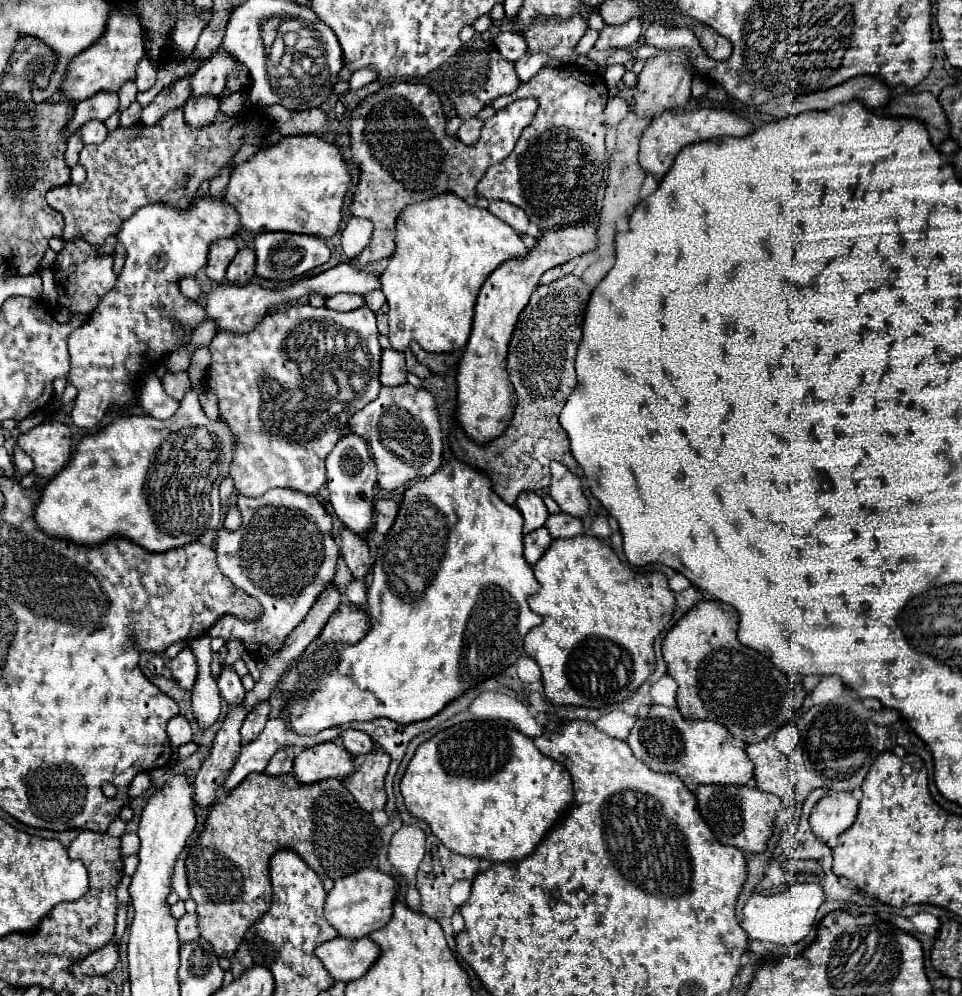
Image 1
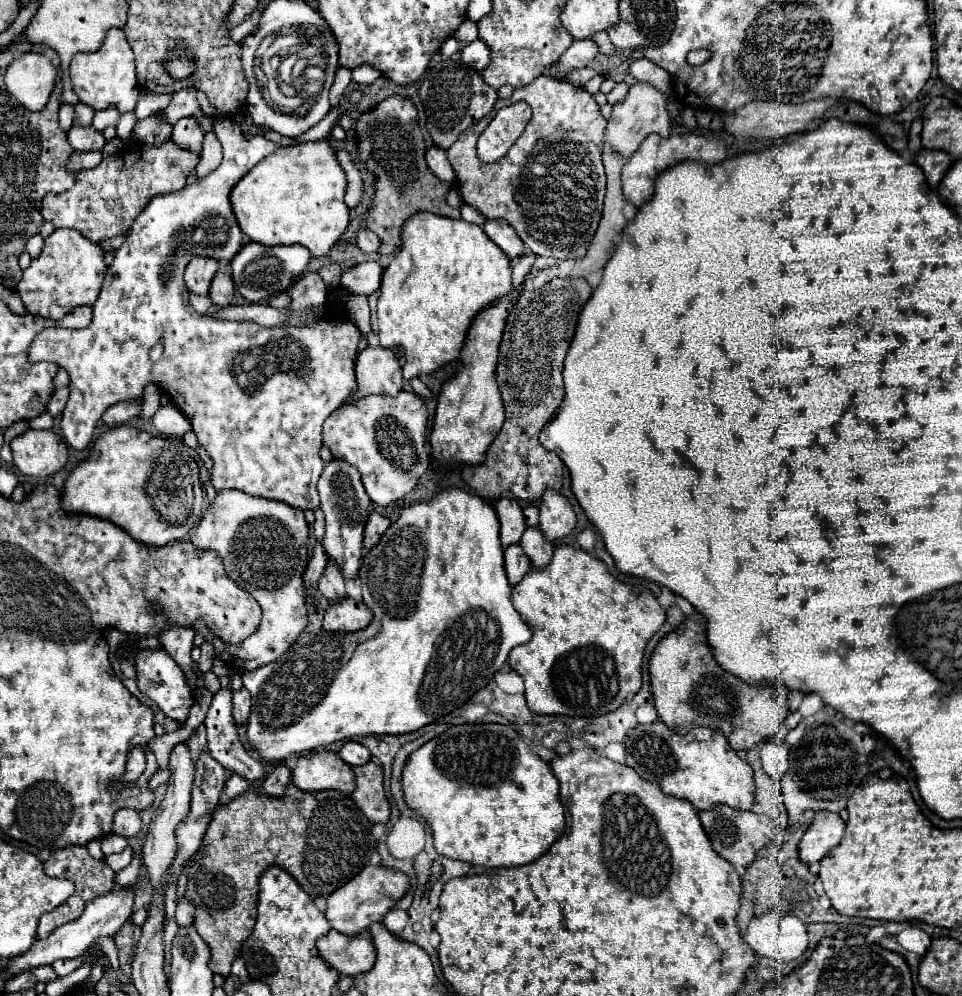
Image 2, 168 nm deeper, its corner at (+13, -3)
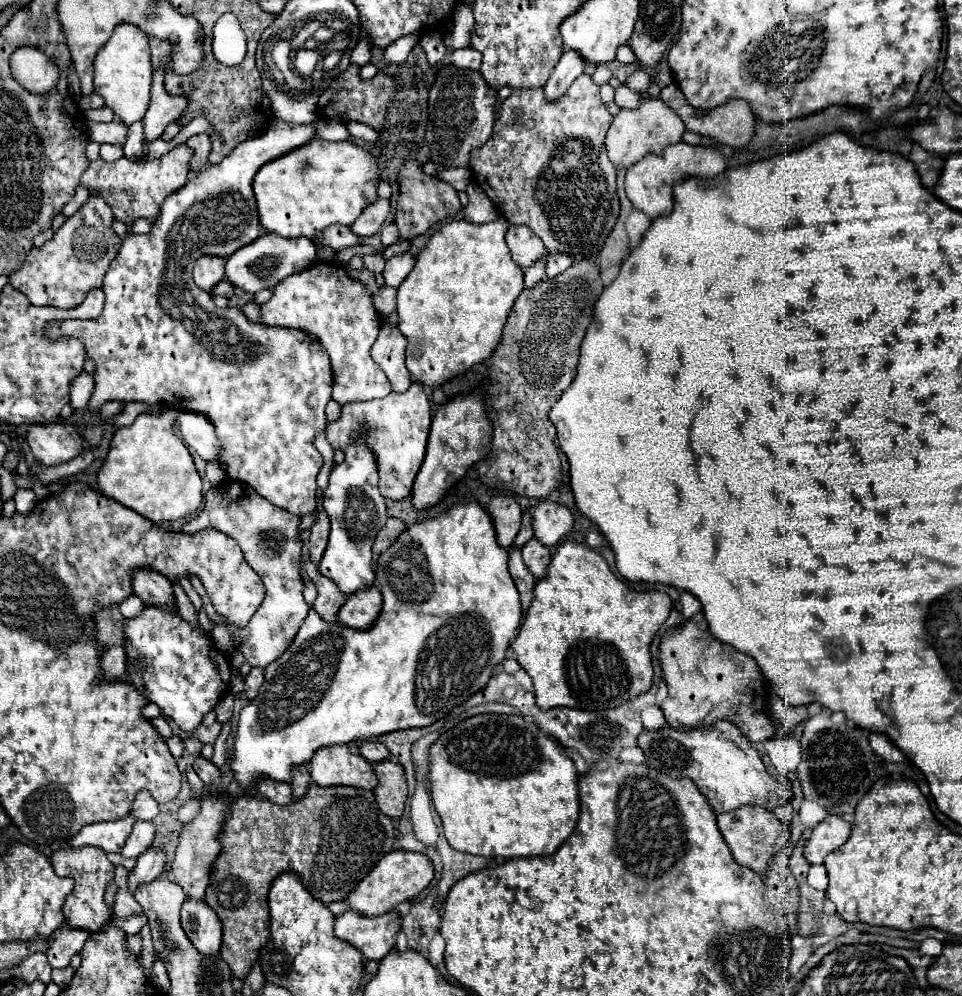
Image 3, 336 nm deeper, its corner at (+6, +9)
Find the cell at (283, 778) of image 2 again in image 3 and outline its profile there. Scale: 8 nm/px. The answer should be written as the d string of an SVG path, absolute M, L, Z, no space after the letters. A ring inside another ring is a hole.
M296 765L296 769L292 769L292 781L290 781L290 787L292 787L292 797L294 799L300 799L308 785L310 785L310 771L306 765Z

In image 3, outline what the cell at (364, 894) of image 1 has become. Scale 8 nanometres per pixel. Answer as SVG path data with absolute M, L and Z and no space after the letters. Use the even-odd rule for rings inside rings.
M390 851L382 857L382 861L376 863L376 867L368 873L368 877L364 877L364 881L360 881L360 885L356 885L352 893L348 893L348 901L346 901L348 909L368 917L382 915L386 911L392 911L398 903L416 897L422 889L428 887L432 877L434 877L434 869L426 855L408 853L408 851Z

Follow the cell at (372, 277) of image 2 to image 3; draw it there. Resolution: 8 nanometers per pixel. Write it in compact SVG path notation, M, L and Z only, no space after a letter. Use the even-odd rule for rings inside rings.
M404 253L404 255L396 255L396 257L386 259L386 267L382 271L386 285L398 287L406 279L406 275L410 273L412 265L414 265L414 255L410 255L410 253Z

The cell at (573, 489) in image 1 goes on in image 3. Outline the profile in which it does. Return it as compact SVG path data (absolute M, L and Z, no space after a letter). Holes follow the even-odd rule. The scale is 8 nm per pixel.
M544 501L542 505L536 505L532 515L534 515L534 535L548 547L556 545L574 525L572 511L556 501Z

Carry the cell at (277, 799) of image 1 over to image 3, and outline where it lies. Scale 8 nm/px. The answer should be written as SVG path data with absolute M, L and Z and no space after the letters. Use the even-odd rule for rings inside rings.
M312 783L302 799L288 805L276 805L258 795L242 795L230 805L226 823L218 837L222 851L216 857L210 883L206 889L206 903L214 909L222 921L222 949L220 955L238 979L244 979L258 957L260 947L268 941L270 913L268 913L268 889L272 881L284 873L294 871L300 875L304 887L322 903L344 901L354 885L366 877L366 873L380 861L382 855L392 851L396 841L396 827L390 817L378 811L372 791L356 787L320 787Z

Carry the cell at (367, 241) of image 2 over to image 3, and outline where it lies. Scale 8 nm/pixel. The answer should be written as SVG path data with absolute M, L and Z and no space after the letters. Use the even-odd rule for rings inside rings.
M394 223L384 225L382 231L380 231L380 237L382 237L382 243L384 243L384 245L396 243L396 241L398 241L398 229L396 229L396 225L394 225Z

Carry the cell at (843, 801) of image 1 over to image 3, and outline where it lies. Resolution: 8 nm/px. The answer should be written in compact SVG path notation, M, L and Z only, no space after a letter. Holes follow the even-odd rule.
M828 815L812 829L810 839L804 845L804 857L808 863L824 863L824 857L846 843L850 835L850 823L840 815Z

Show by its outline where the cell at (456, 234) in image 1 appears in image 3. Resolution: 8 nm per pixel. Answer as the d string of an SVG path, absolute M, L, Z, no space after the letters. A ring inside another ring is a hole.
M504 217L482 225L474 225L464 219L450 221L428 239L422 251L418 251L414 267L398 287L396 297L398 329L408 339L406 367L420 383L430 387L442 385L450 377L470 369L474 363L484 361L496 349L508 313L524 289L524 273L512 261L512 257L508 257L508 247L504 241L506 229L508 221Z

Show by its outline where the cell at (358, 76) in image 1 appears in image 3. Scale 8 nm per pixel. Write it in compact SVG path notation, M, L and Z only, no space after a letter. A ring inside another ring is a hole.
M414 33L412 37L400 37L400 41L394 41L392 45L388 45L388 49L384 49L384 59L388 63L394 63L394 65L402 65L408 57L408 53L412 51L412 47L416 45L418 41L418 35Z

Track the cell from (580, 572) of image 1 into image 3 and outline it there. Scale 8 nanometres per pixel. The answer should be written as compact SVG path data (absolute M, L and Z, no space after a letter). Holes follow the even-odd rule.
M564 541L554 553L546 577L536 581L526 619L518 637L512 641L518 663L534 681L536 705L540 709L610 709L648 691L652 685L648 649L652 637L668 619L670 607L672 601L664 591L636 591L610 571L606 559L598 551L576 541Z

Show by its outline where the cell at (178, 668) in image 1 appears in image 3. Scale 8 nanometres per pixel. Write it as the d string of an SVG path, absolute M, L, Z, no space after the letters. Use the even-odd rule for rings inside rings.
M146 607L136 619L126 619L126 645L128 653L126 669L128 681L162 709L162 715L170 717L184 731L192 731L202 717L216 707L224 691L230 685L230 663L202 629L190 627L182 617L174 613Z

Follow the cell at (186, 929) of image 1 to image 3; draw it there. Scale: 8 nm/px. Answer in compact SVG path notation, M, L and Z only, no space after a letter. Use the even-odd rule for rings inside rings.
M204 795L200 813L180 833L180 843L176 849L172 869L168 871L168 879L176 881L180 887L184 887L184 893L192 899L204 899L210 867L220 853L220 843L216 841L216 835L220 833L220 825L224 823L226 815L228 815L228 805L224 805L218 799L218 795Z

